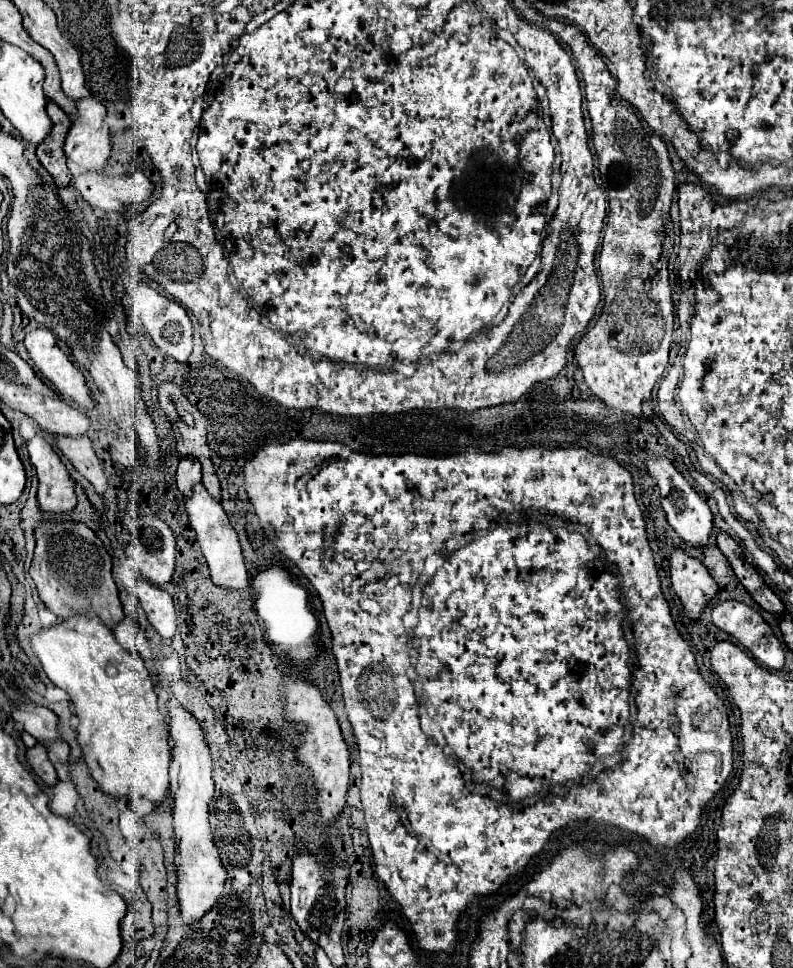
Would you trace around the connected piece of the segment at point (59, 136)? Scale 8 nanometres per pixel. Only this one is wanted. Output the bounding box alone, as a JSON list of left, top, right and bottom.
[37,102,71,188]

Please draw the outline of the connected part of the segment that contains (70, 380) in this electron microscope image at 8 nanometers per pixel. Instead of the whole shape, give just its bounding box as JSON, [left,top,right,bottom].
[25,328,97,410]

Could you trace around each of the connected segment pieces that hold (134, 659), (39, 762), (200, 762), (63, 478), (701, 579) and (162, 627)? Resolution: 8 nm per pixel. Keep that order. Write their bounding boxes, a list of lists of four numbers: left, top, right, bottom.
[[31,616,171,806],[25,744,59,786],[169,698,227,924],[27,436,77,514],[671,550,719,620],[135,580,177,638]]

